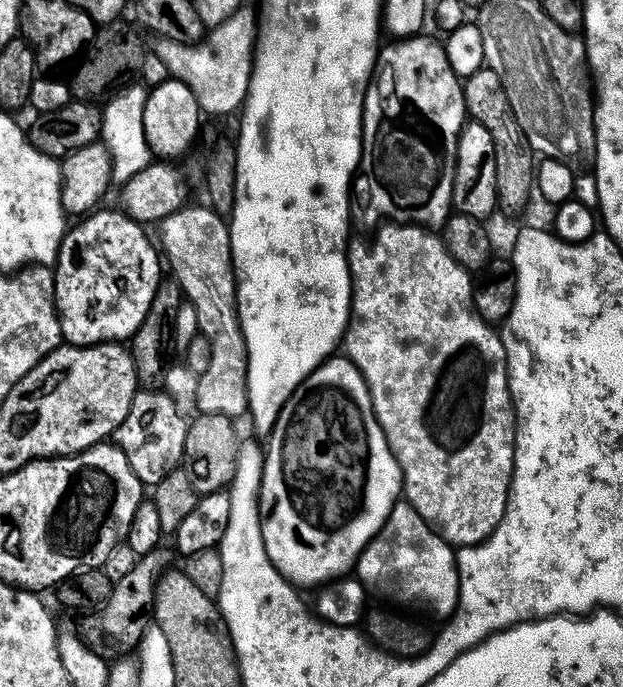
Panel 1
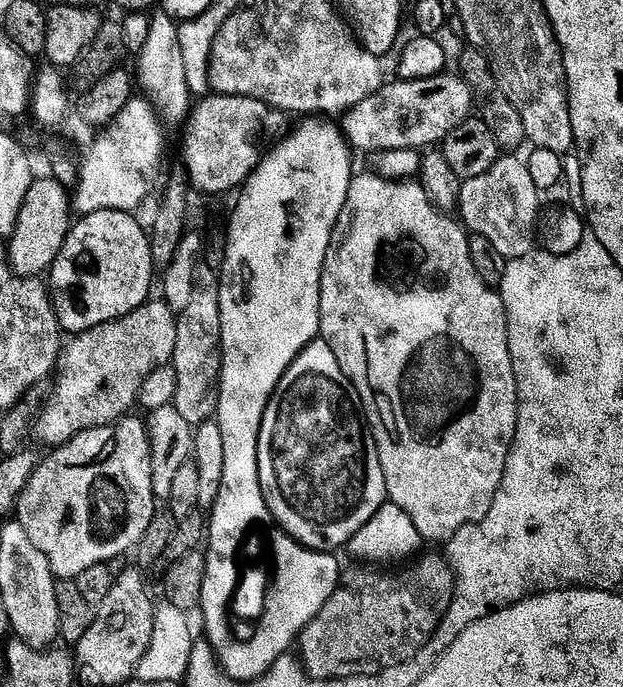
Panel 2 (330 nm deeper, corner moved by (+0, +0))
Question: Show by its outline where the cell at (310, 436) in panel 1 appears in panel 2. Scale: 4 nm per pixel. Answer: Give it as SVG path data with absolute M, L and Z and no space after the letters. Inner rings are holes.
M313 342L308 347L301 350L295 362L286 370L286 374L278 382L270 402L266 406L266 414L262 418L260 427L260 437L258 438L258 474L261 478L262 494L265 502L268 503L268 510L271 519L276 519L281 524L283 531L293 540L304 546L316 546L320 540L320 531L323 528L332 528L339 520L344 520L348 516L348 511L359 502L364 496L364 432L366 436L366 424L362 419L362 404L354 391L352 381L349 380L338 364L338 358L334 350L323 342Z

